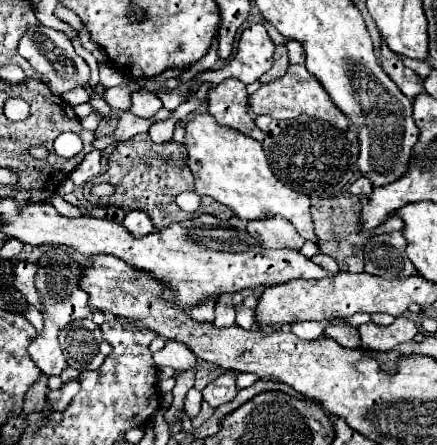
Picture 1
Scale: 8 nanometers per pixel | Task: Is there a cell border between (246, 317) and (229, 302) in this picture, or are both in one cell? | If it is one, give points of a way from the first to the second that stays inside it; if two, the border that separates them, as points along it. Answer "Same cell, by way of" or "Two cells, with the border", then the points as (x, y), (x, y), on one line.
Two cells, with the border (236, 324), (236, 308), (240, 306), (240, 304), (242, 304), (242, 302), (244, 302), (244, 300), (248, 298), (248, 296), (256, 295), (259, 297)

